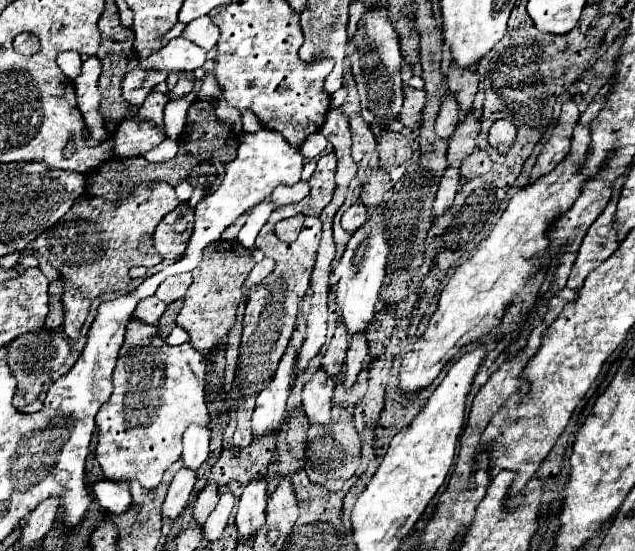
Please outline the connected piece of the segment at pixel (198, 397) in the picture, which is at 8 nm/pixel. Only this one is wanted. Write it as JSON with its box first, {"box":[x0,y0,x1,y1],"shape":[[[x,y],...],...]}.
{"box":[96,318,208,490],"shape":[[[136,318],[128,322],[126,342],[120,350],[118,364],[114,368],[114,392],[110,400],[100,408],[96,416],[98,424],[98,448],[96,460],[100,462],[104,474],[112,482],[132,482],[138,480],[144,488],[152,490],[160,484],[164,472],[182,454],[182,434],[192,422],[208,424],[208,410],[204,400],[204,376],[206,360],[192,348],[192,344],[170,346],[158,336],[158,328],[150,324],[140,324]]]}

